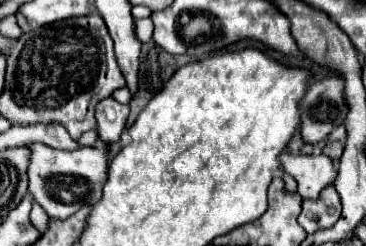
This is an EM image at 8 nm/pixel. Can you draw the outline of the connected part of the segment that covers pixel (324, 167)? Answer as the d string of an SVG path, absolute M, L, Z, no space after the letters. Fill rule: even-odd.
M280 155L282 167L298 183L298 193L304 199L318 199L320 191L332 185L336 179L336 167L328 155Z

